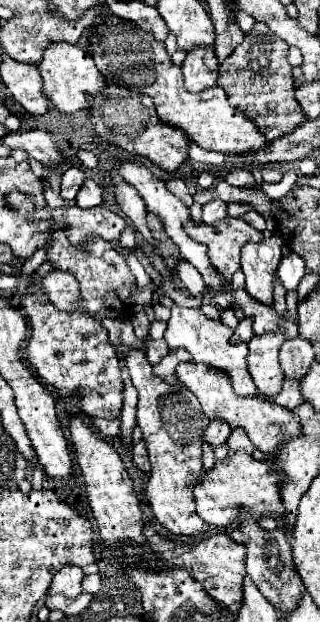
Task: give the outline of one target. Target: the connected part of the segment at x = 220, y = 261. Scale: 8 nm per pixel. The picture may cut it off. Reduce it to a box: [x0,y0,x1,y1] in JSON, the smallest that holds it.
[184,218,262,278]

